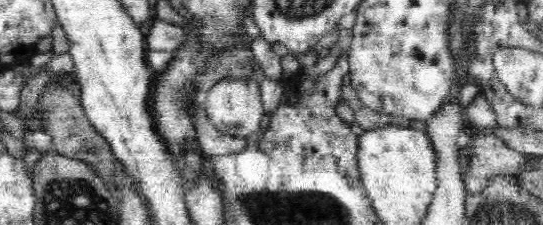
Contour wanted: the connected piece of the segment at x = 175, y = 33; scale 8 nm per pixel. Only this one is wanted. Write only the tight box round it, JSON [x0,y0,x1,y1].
[146,19,189,53]

